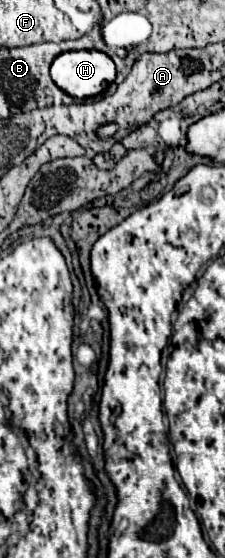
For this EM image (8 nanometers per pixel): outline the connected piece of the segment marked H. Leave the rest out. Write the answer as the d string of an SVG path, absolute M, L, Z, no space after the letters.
M74 50L56 56L50 76L66 94L84 100L102 94L114 82L116 66L100 50Z

